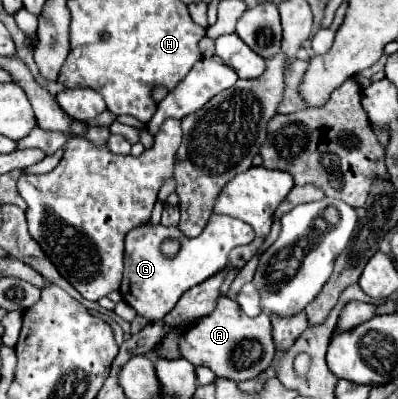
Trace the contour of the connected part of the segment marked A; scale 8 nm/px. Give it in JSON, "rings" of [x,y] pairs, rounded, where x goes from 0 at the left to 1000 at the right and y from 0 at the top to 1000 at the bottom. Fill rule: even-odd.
{"rings":[[[555,742],[545,752],[545,772],[525,792],[500,797],[485,817],[475,817],[460,832],[460,852],[450,852],[450,877],[460,897],[475,902],[485,917],[520,917],[550,947],[575,947],[585,957],[631,952],[681,912],[681,897],[691,887],[691,857],[681,842],[681,802],[671,787],[626,797],[621,787],[611,787],[611,777],[585,747]],[[616,867],[651,867],[656,892],[626,897],[616,882],[621,877]],[[606,877],[611,877],[611,892],[606,892]]]}

